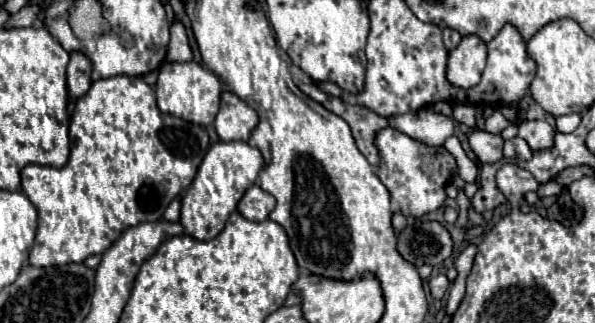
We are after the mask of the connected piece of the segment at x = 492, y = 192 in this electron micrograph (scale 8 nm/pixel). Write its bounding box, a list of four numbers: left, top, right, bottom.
[471,158,509,214]

